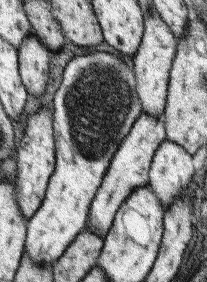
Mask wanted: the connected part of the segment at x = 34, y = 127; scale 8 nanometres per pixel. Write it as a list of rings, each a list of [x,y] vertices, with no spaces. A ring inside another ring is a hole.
[[[41,108],[33,113],[28,122],[27,134],[21,141],[18,157],[17,194],[25,216],[29,219],[41,210],[48,197],[50,182],[57,172],[58,154],[56,122],[53,108]]]

